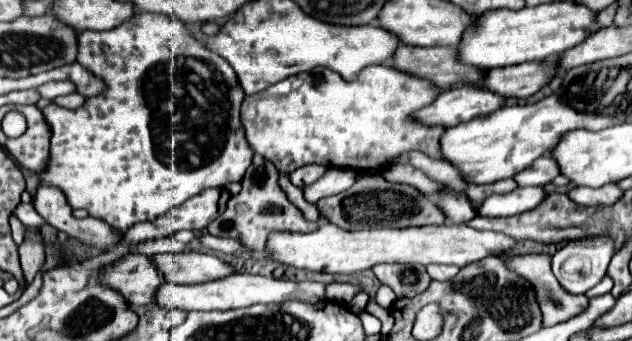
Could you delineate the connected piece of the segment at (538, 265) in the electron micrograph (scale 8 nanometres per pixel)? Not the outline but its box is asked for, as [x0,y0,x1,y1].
[504,254,588,324]

